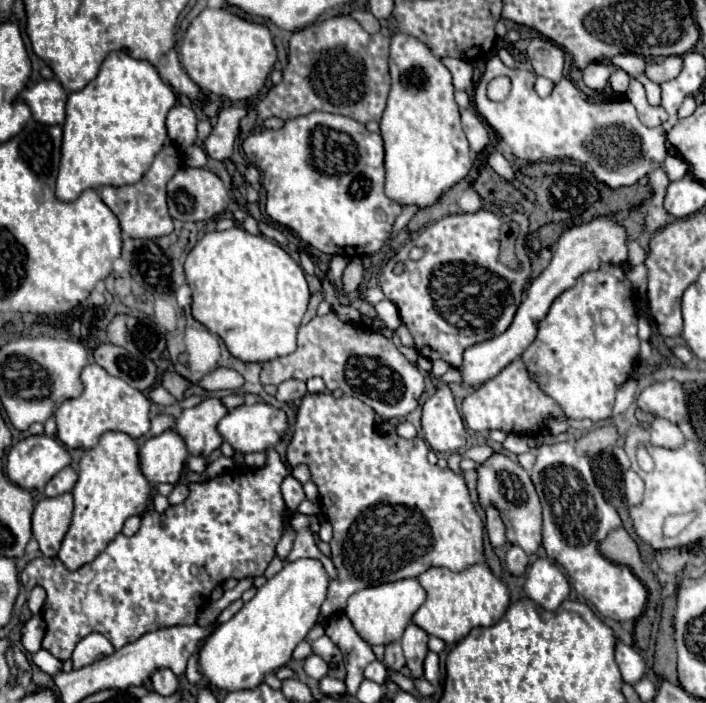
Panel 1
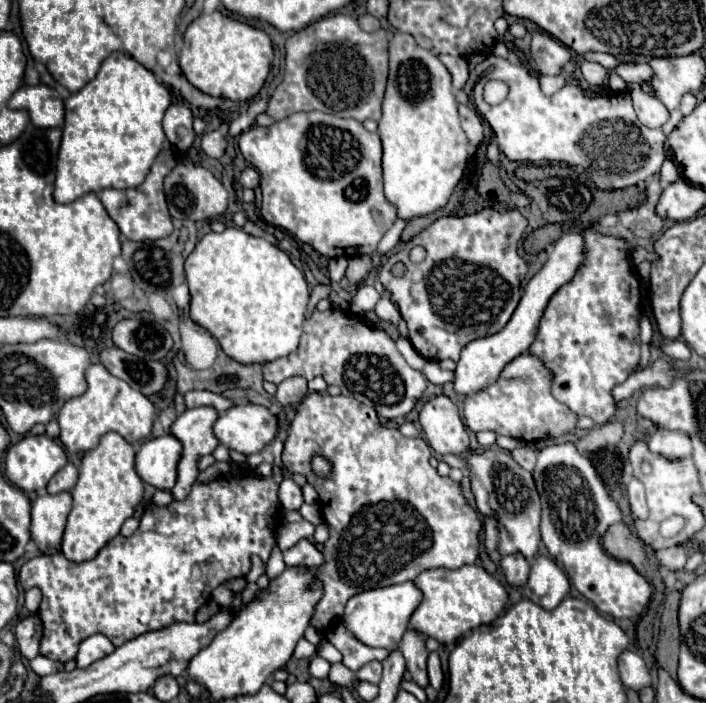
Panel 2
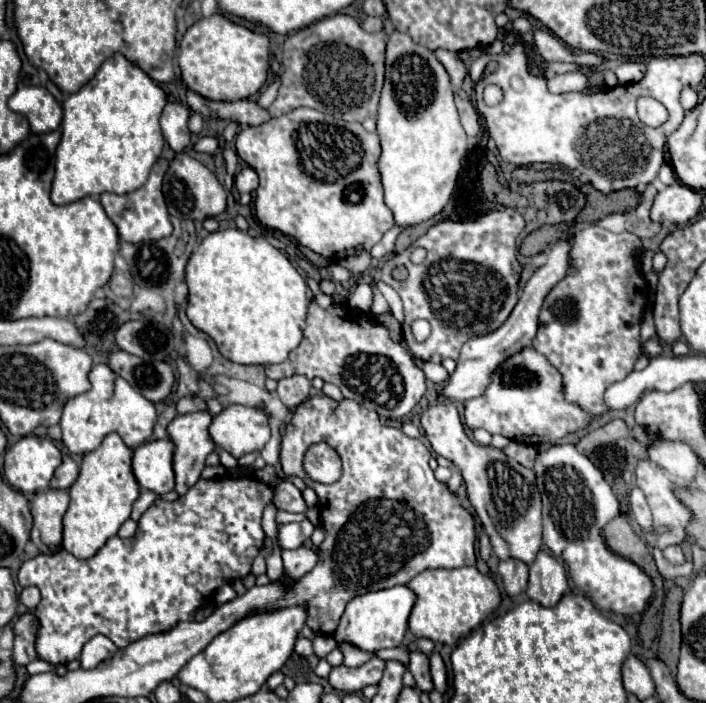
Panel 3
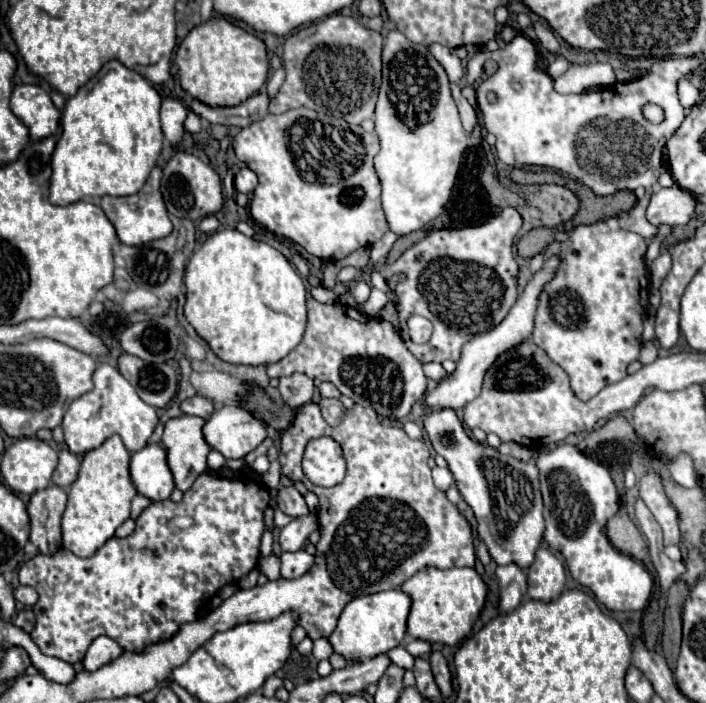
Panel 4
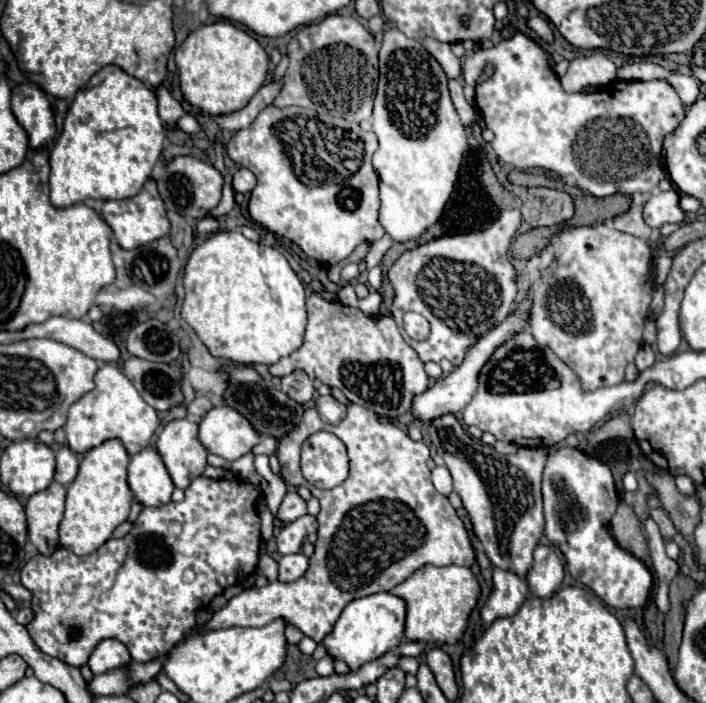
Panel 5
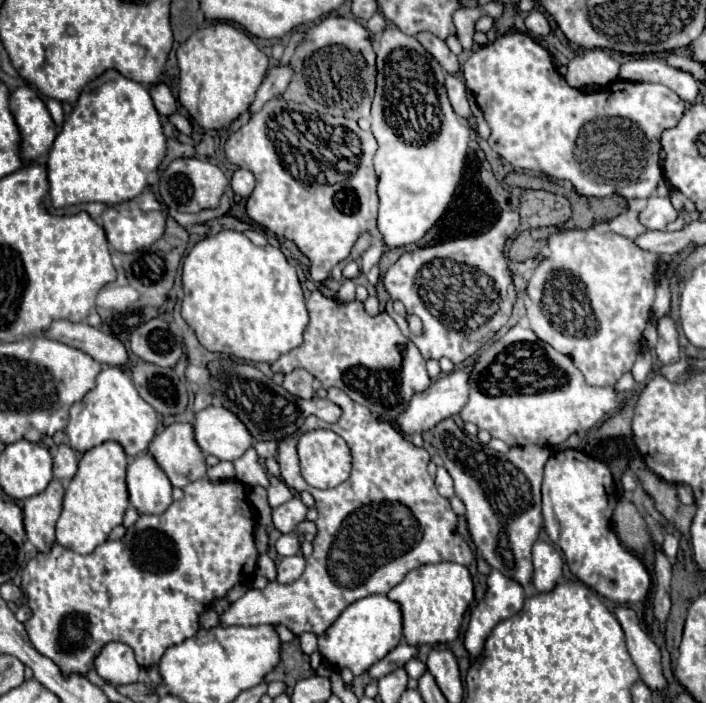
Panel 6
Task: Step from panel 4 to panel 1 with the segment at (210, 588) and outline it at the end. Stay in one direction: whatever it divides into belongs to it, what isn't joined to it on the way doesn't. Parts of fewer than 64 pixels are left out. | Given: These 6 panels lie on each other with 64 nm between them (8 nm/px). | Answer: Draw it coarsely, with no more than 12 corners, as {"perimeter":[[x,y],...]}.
{"perimeter":[[266,466],[190,484],[78,570],[34,558],[42,648],[68,660],[196,624],[284,534]]}

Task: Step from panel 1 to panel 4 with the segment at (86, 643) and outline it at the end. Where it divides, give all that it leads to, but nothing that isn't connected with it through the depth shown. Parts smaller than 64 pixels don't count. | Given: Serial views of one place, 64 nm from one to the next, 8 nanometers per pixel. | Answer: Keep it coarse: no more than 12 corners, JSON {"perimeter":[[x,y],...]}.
{"perimeter":[[108,636],[90,644],[84,668],[88,672],[114,662],[124,648]]}

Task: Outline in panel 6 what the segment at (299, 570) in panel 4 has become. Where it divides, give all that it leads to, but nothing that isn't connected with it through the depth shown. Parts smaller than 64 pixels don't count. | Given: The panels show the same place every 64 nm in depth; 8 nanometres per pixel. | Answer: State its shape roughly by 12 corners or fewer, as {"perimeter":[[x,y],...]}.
{"perimeter":[[288,556],[278,564],[278,582],[292,584],[304,572],[304,556]]}

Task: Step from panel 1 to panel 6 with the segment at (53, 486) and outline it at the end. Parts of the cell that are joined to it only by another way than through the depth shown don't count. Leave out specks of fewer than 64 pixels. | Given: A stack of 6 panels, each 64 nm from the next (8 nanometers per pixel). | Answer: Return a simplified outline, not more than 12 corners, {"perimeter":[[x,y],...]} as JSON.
{"perimeter":[[60,444],[54,456],[54,476],[70,480],[78,458],[68,444]]}

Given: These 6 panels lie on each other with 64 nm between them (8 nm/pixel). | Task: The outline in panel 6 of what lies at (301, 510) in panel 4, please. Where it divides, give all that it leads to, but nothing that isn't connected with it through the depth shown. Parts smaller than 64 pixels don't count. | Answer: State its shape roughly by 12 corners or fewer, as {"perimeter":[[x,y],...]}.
{"perimeter":[[294,496],[272,510],[272,528],[294,532],[308,508]]}

